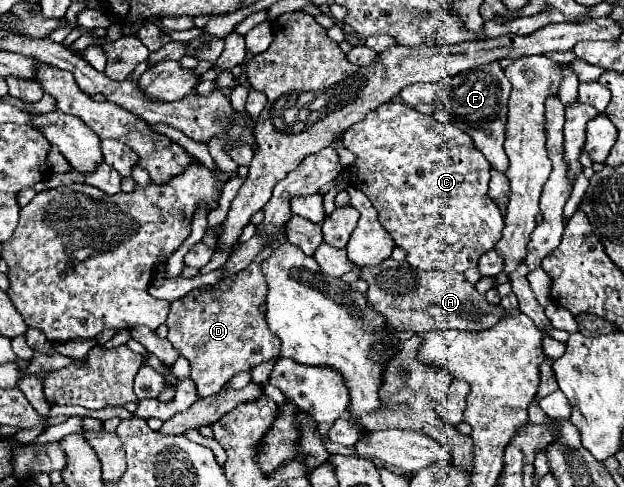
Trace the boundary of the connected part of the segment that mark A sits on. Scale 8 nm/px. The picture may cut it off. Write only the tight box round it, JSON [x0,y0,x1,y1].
[362,259,506,333]

